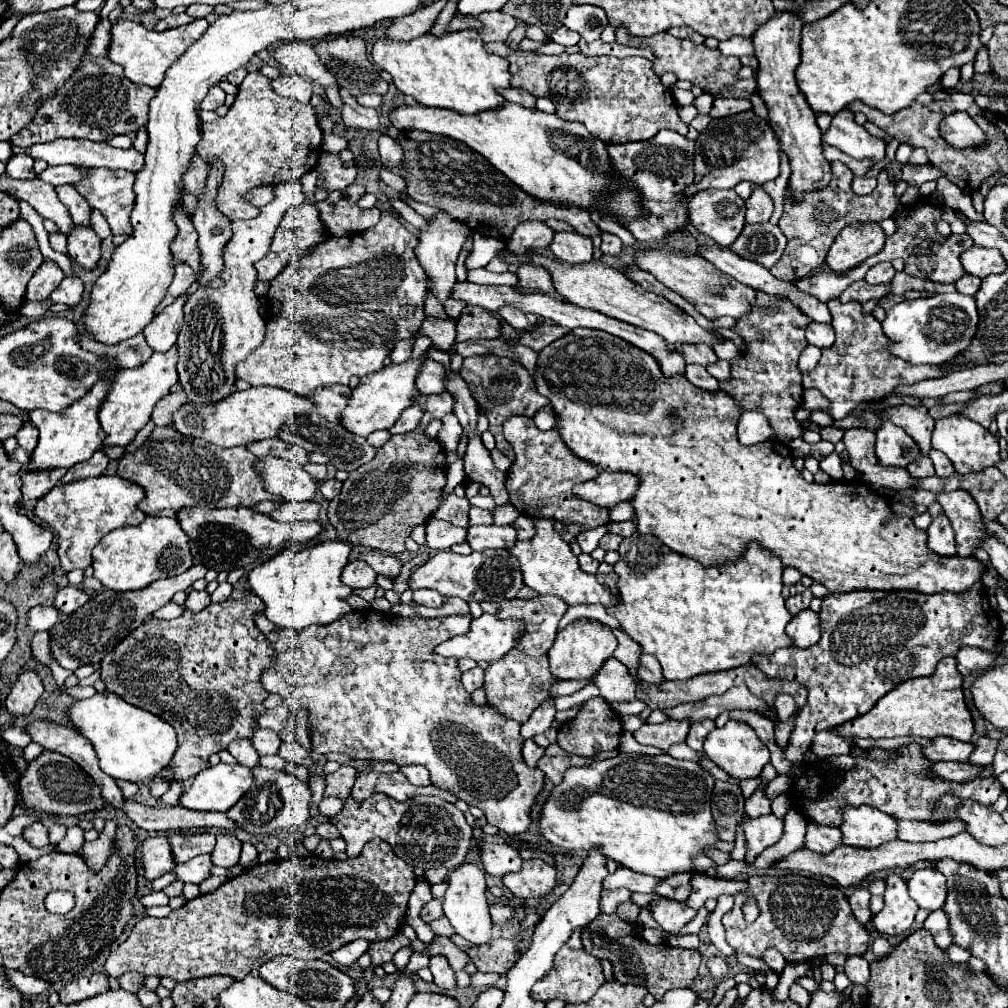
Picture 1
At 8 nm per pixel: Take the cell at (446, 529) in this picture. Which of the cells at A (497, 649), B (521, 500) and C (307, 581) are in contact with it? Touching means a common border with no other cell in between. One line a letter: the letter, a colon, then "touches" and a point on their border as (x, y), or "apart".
A: apart
B: apart
C: apart

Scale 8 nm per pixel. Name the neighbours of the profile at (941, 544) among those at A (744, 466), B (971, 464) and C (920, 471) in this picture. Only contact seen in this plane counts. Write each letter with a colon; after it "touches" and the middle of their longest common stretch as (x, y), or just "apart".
A: touches (934, 551)
B: apart
C: apart

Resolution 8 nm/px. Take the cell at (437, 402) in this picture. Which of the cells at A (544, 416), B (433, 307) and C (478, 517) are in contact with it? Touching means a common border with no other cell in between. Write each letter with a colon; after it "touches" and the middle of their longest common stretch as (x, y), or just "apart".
A: apart
B: apart
C: apart

